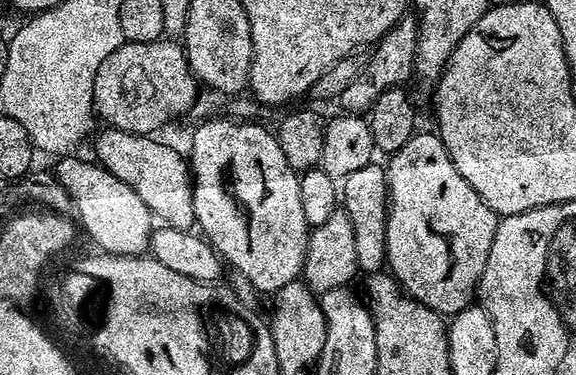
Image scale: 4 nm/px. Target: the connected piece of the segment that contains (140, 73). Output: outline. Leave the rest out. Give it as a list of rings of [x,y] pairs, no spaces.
[[[162,37],[151,41],[150,43],[130,43],[122,42],[119,49],[115,49],[115,53],[111,53],[111,57],[107,57],[107,61],[103,61],[103,65],[99,65],[97,76],[93,82],[93,105],[98,116],[101,115],[106,119],[108,126],[115,131],[125,131],[129,135],[147,135],[152,136],[157,133],[164,123],[169,123],[172,119],[177,119],[180,115],[185,115],[193,107],[193,102],[197,99],[197,87],[199,88],[199,80],[193,73],[193,69],[189,64],[189,58],[185,55],[185,48],[180,42],[174,41],[169,37]]]

